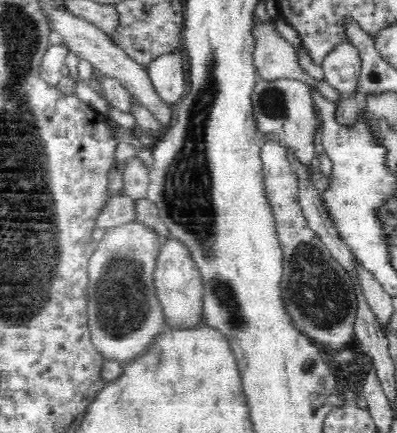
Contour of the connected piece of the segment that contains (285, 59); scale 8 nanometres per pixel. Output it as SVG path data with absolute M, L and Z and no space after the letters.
M256 19L252 33L256 47L253 56L258 76L266 80L278 78L302 80L333 103L337 93L326 81L314 80L298 64L298 57L294 54L296 49L276 31L276 20L260 22Z

